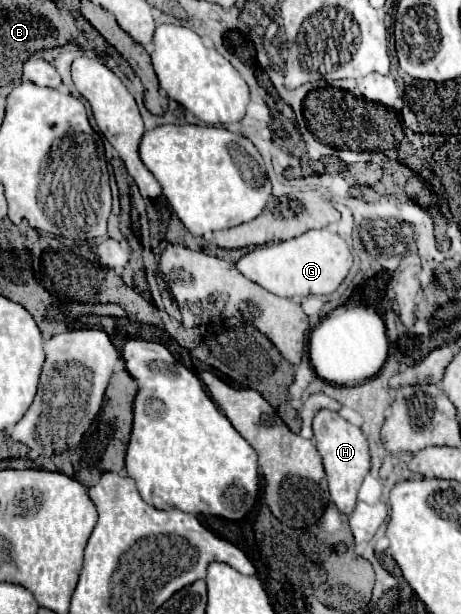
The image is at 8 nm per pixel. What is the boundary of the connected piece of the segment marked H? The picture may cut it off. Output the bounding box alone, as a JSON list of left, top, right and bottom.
[314,409,370,515]

